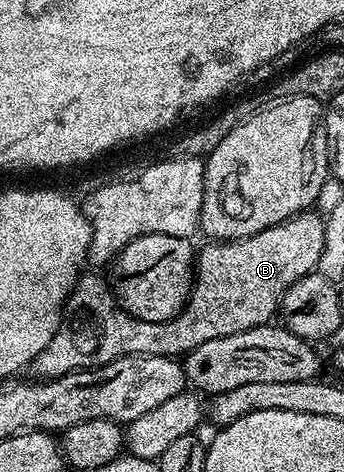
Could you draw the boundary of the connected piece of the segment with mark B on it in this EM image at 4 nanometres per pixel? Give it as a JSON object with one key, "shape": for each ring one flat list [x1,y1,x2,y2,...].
{"shape":[[304,211,297,214,295,217,291,217,287,221,277,223,273,227,269,227,265,231,257,231,257,235,249,235,248,237,242,237,236,241,215,241,214,243,207,243,203,250,198,250,197,264,193,269,193,280,191,282,191,294,187,296,187,303,184,305,182,311,177,314,173,319,168,321,162,321,161,323,149,323,145,319,137,319,132,313,126,313,120,305,115,304,115,295,111,291,111,286,106,280,103,281,99,277,94,277,93,274,84,272,80,276,79,280,75,283,75,288,71,291,71,296,67,298,65,305,68,310,79,309,75,314,68,316,60,325,59,330,53,335,53,339,49,339,49,343,43,351,35,356,33,362,33,370,35,369,34,376,39,379,50,379,53,377,63,377,67,373,78,373,80,371,86,371,89,369,99,369,103,365,113,363,117,359,122,357,138,357,140,355,144,357,169,357,172,359,179,359,190,352,195,347,201,347,201,344,207,343,212,339,224,338,226,335,240,334,241,331,251,330,253,327,266,325,274,317,273,313,278,314,280,312,280,301,283,298,286,289,297,283,299,279,308,273,312,272,318,266,319,263,319,248,323,245,323,226,325,224,322,216,318,217,315,211]]}

